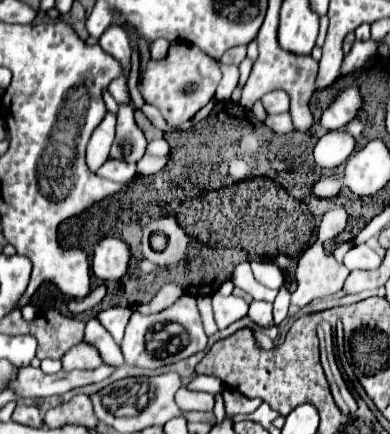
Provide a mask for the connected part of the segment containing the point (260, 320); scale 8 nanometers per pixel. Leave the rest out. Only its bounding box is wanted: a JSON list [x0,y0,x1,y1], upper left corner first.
[249,301,273,327]

